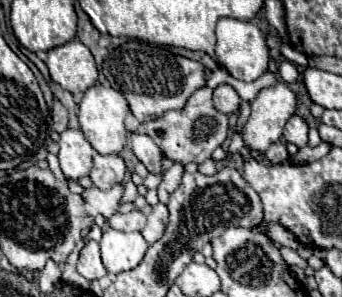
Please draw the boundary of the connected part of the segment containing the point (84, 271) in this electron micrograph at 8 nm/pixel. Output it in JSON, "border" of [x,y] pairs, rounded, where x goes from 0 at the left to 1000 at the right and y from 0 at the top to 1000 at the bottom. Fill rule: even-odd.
{"border":[[[263,808],[240,848],[234,848],[234,875],[222,889],[222,909],[251,936],[251,943],[287,943],[298,929],[310,929],[310,902],[292,875],[292,835],[287,815]]]}

